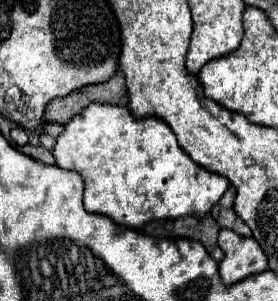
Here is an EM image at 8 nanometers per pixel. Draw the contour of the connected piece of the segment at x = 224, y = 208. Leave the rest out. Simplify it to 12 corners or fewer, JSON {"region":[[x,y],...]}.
{"region":[[229,186],[211,216],[221,228],[251,236],[249,226],[235,214],[235,188]]}

